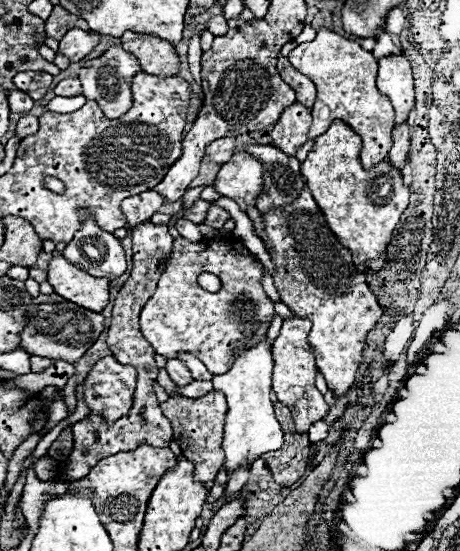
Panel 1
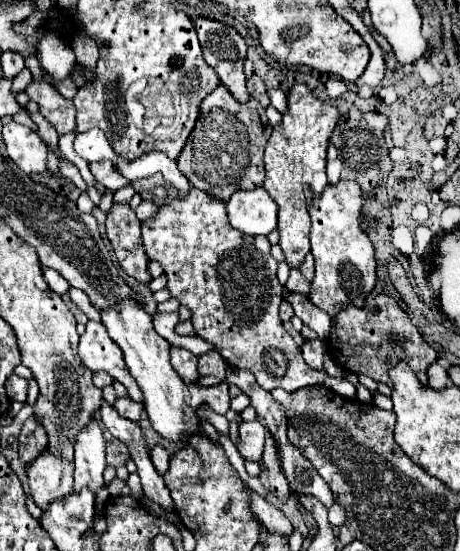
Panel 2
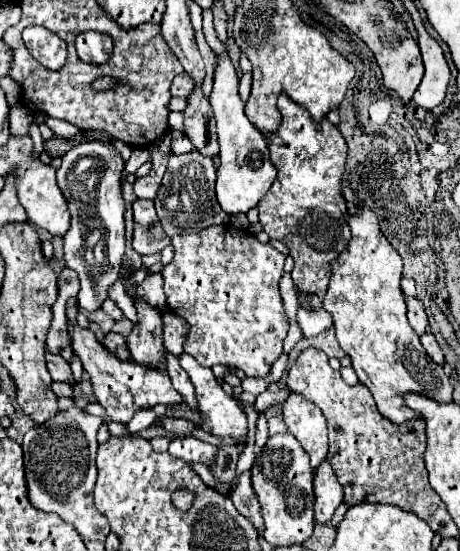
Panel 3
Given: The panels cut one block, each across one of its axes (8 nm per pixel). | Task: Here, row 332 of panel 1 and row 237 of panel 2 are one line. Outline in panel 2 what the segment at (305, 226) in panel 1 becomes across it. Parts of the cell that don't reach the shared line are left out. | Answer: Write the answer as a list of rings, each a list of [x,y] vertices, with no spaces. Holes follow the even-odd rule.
[[[338,182],[336,186],[328,186],[322,192],[322,196],[314,196],[314,192],[306,188],[306,196],[308,196],[308,214],[312,218],[310,244],[312,244],[312,254],[316,262],[316,276],[314,276],[312,290],[310,290],[310,302],[316,304],[320,310],[324,310],[328,316],[336,316],[340,310],[348,306],[362,308],[362,304],[366,302],[368,294],[374,290],[374,284],[376,284],[374,248],[366,232],[360,228],[362,206],[364,206],[362,190],[356,182]]]

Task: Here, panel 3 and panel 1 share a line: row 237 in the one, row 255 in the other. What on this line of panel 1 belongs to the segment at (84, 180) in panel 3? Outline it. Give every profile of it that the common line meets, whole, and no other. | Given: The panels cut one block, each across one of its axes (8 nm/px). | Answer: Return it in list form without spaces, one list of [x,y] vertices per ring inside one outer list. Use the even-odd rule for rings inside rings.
[[[78,208],[78,216],[86,220],[62,254],[74,266],[90,272],[90,276],[106,276],[108,280],[122,276],[126,272],[126,258],[120,240],[112,232],[98,228],[96,220],[88,218],[88,208]]]

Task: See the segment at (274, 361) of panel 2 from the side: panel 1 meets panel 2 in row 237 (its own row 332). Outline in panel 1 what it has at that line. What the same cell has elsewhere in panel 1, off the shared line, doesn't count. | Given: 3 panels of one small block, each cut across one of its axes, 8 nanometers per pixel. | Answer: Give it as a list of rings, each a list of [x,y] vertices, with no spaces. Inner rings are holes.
[[[180,236],[174,242],[174,258],[168,262],[166,270],[162,272],[154,296],[144,304],[140,312],[142,334],[152,344],[156,354],[162,354],[164,358],[176,358],[180,352],[190,352],[196,358],[200,358],[212,374],[222,374],[232,366],[234,348],[238,348],[238,344],[246,346],[252,340],[258,340],[262,334],[268,332],[268,326],[274,318],[272,300],[264,294],[260,280],[262,280],[262,266],[258,264],[256,256],[248,252],[248,248],[238,238],[226,238],[222,242],[204,238],[202,242],[194,244]],[[202,272],[210,272],[220,278],[222,286],[218,292],[208,292],[198,286],[196,278]]]

